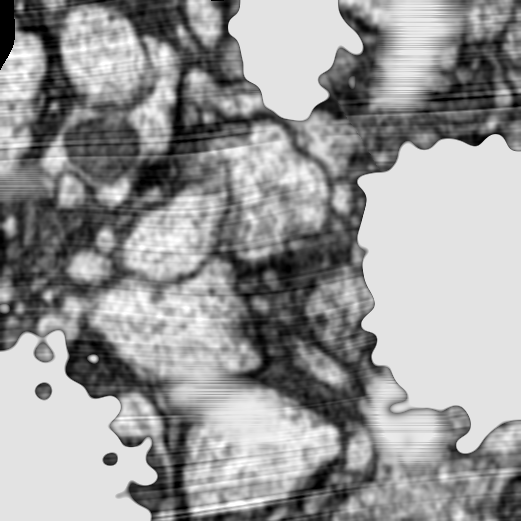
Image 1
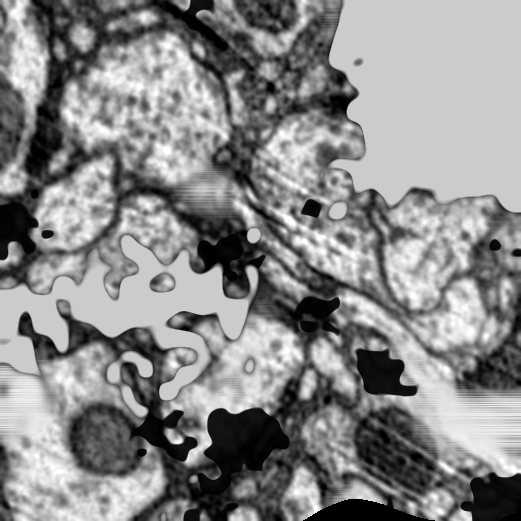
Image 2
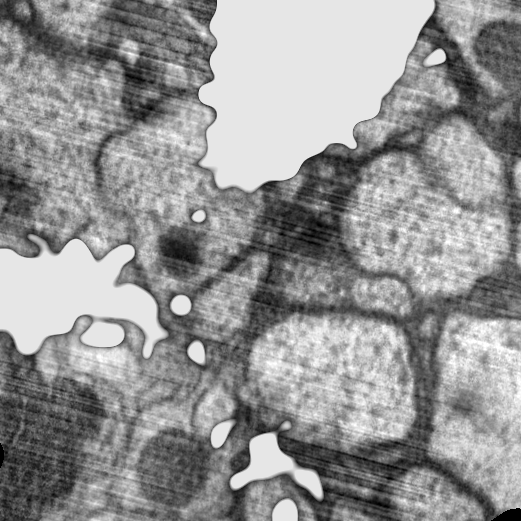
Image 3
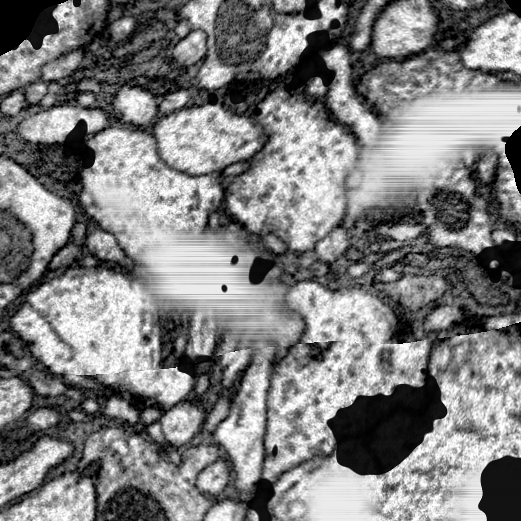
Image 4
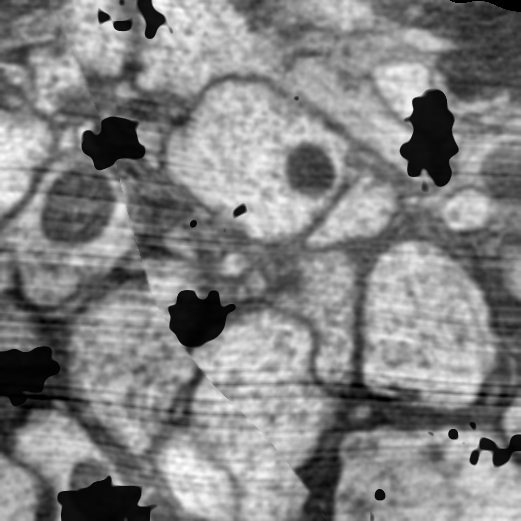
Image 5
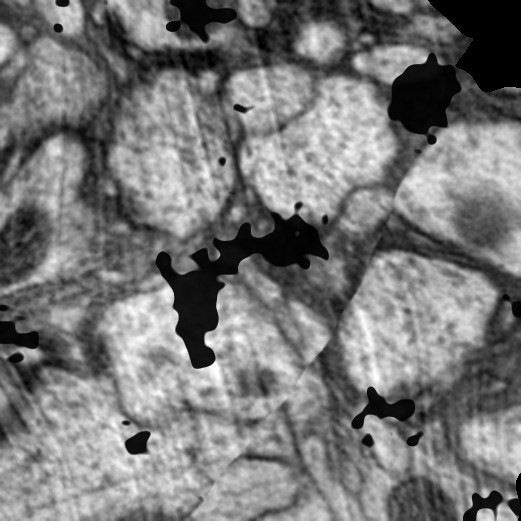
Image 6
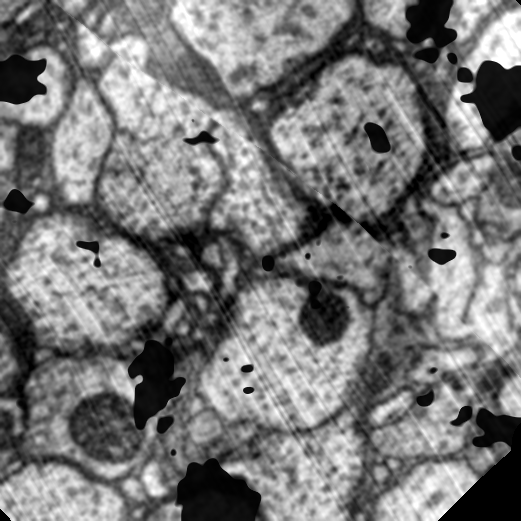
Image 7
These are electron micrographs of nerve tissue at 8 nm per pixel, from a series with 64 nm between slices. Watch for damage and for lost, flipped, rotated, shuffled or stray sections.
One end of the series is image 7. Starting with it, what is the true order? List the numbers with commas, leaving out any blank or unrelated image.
7, 5, 3, 6, 2, 4, 1

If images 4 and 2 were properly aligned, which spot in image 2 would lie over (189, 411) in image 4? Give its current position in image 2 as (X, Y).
(313, 341)

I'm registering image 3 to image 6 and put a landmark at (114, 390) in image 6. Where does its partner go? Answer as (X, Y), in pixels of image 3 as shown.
(122, 131)

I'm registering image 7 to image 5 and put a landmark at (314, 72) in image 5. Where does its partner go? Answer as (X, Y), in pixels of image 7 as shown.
(390, 378)

